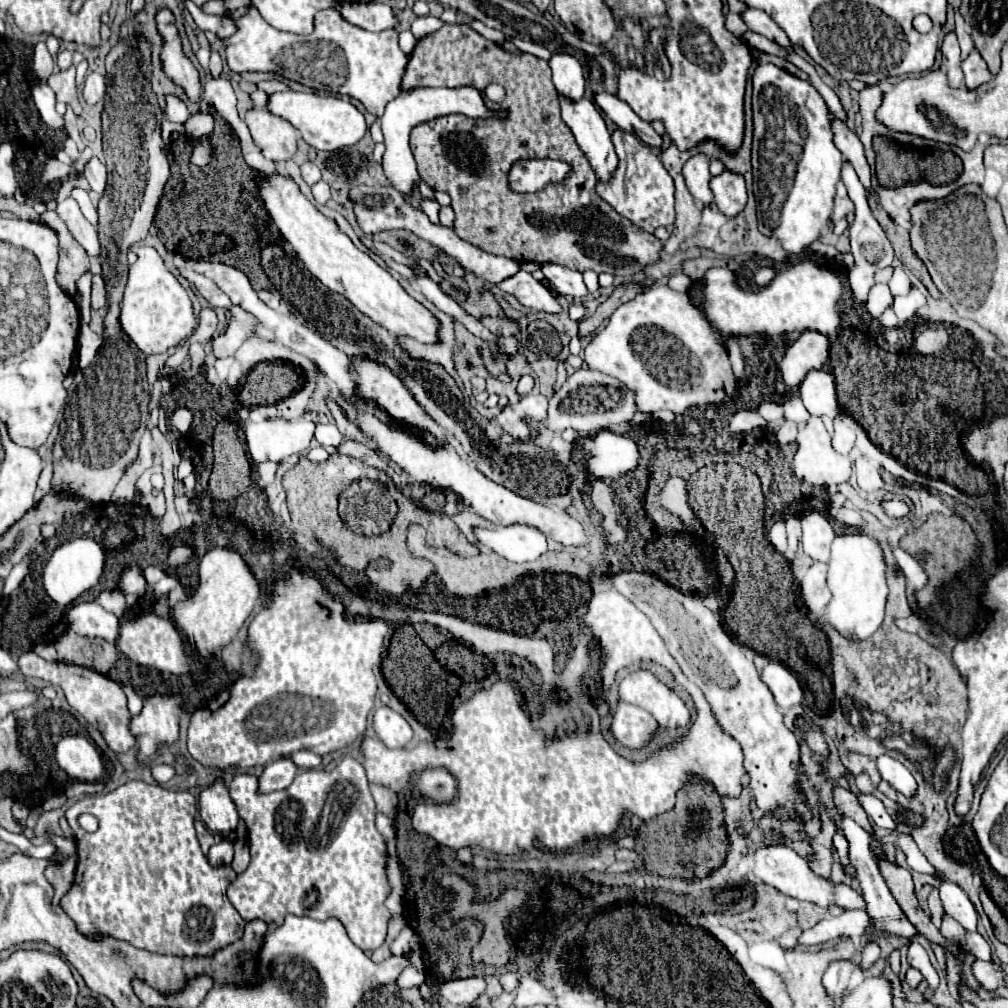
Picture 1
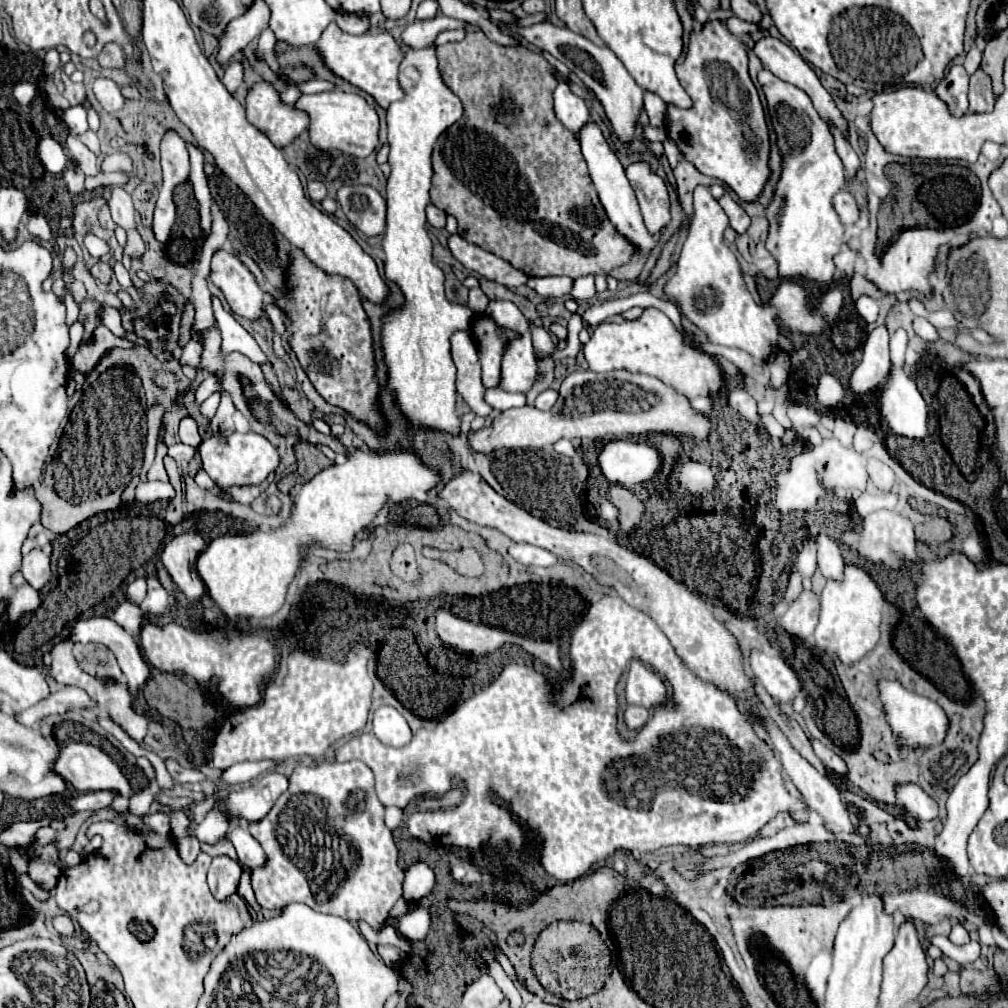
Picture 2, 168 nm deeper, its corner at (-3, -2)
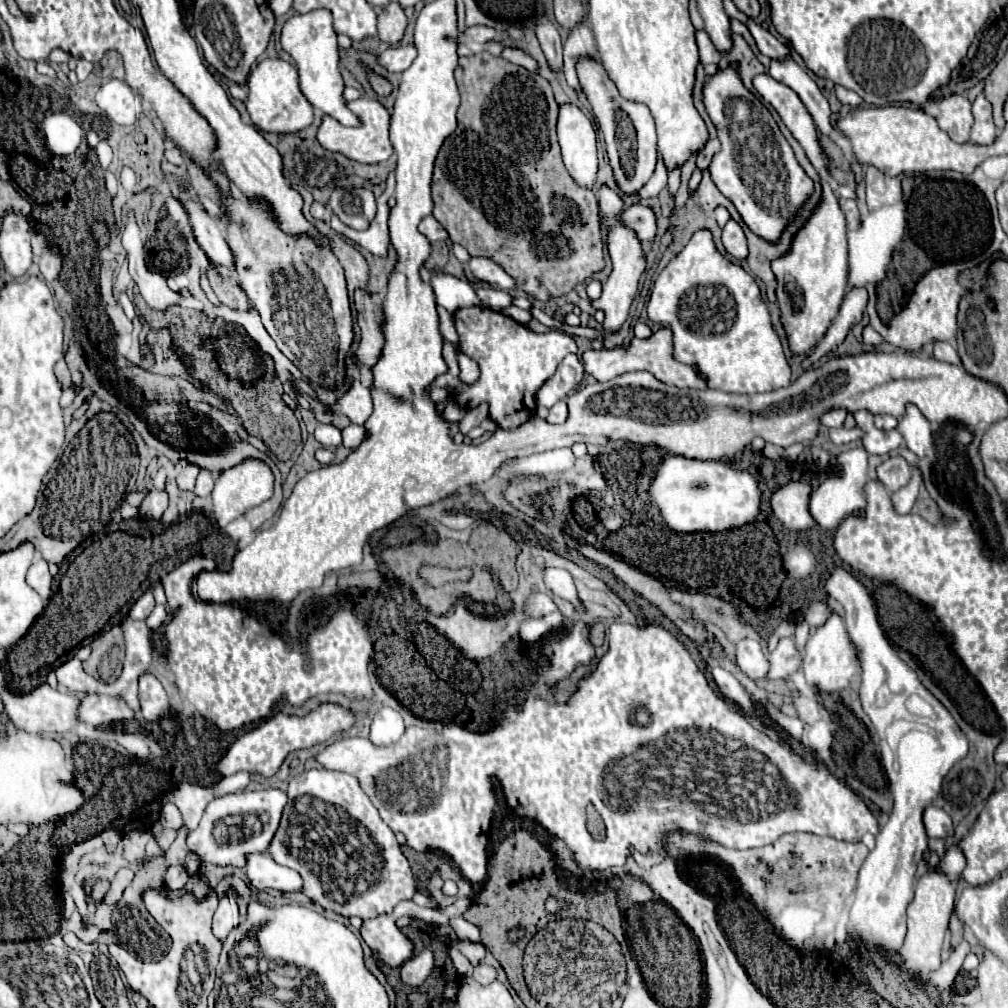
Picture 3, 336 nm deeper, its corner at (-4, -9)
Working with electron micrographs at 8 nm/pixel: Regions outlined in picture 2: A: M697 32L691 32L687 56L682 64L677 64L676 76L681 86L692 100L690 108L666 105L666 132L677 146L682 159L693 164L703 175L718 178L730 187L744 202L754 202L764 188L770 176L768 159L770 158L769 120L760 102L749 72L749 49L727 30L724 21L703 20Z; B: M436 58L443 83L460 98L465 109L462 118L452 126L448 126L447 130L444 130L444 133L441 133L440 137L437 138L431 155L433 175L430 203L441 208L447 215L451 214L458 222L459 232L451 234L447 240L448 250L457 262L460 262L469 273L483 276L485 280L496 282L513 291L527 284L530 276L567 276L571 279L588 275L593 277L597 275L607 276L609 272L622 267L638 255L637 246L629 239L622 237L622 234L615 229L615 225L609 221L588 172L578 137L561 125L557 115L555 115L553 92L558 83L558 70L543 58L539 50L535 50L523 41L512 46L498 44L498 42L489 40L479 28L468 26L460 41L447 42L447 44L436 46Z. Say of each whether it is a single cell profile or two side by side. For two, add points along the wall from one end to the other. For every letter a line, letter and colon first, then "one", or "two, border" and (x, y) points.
A: one
B: two, border (458, 232), (467, 241), (498, 255), (529, 277)

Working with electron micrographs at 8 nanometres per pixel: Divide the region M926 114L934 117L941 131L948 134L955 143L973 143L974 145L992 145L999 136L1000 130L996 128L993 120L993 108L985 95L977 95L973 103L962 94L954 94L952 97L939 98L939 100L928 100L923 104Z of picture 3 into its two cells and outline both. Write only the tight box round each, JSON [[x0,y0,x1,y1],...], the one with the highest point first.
[[969,93,1000,145],[923,94,974,144]]

